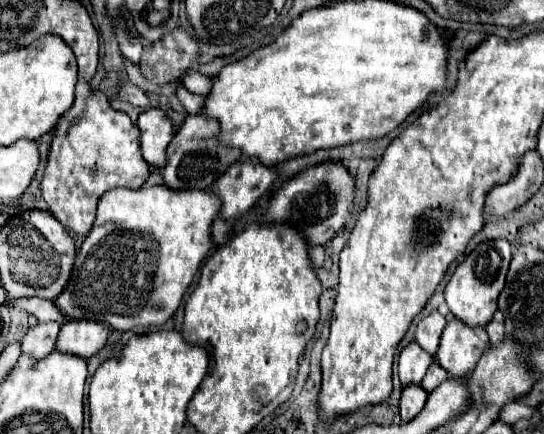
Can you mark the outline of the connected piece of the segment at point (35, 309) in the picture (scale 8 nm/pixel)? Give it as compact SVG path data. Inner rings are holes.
M39 297L17 299L17 309L25 311L27 315L35 315L41 323L47 323L47 321L59 321L59 323L63 323L63 317L55 309L55 303L47 301L47 299L39 299Z

